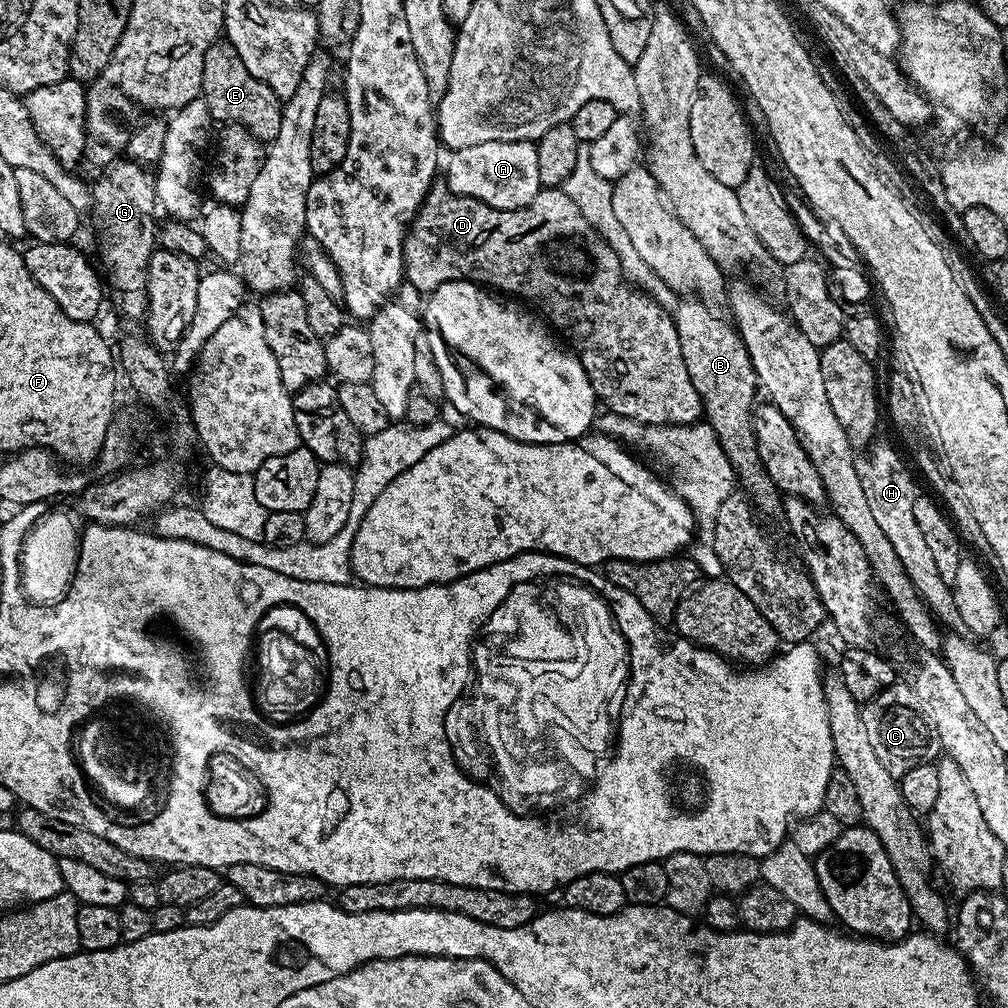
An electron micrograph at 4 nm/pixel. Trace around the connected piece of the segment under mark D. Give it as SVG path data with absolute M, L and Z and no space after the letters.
M433 183L432 189L420 204L416 217L408 226L407 236L404 237L404 280L412 284L421 294L431 294L438 286L451 280L471 280L472 283L487 286L497 293L509 292L512 296L521 296L522 299L529 300L529 302L524 302L531 305L533 309L540 308L536 309L539 315L546 318L547 323L566 341L567 347L575 352L576 357L582 362L582 370L586 370L586 378L590 378L590 386L594 386L597 401L607 411L618 414L622 418L630 418L639 424L658 424L661 426L666 424L687 426L695 424L701 419L702 409L698 390L694 390L694 382L690 382L690 374L686 374L686 362L682 362L682 346L678 346L678 330L675 319L670 315L669 309L658 306L658 302L654 302L654 298L647 296L641 288L631 284L625 278L622 274L622 266L618 262L618 254L614 254L614 250L610 250L610 246L594 230L594 226L590 222L586 222L586 218L582 218L578 206L574 206L574 202L570 202L570 198L566 198L563 187L541 187L534 202L526 202L526 206L514 210L498 210L494 206L486 206L486 202L478 202L472 196L454 194L448 189L447 183Z

